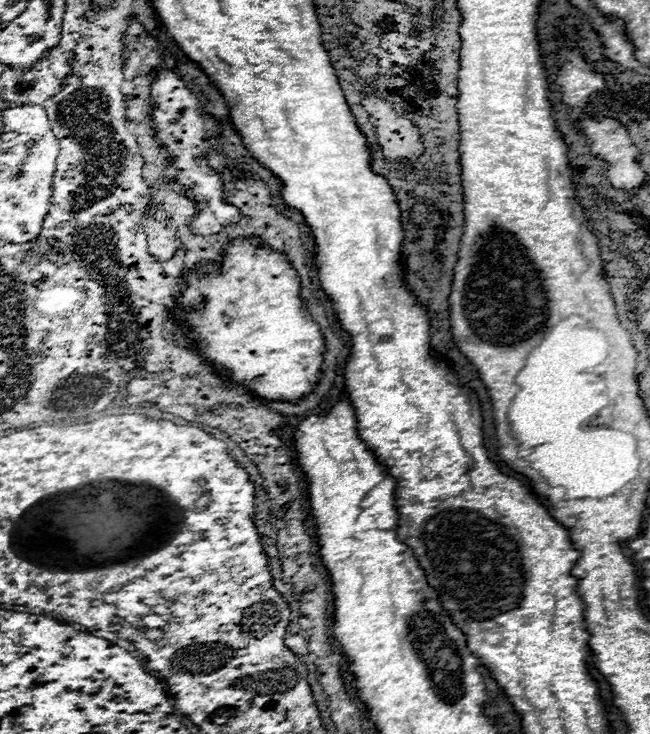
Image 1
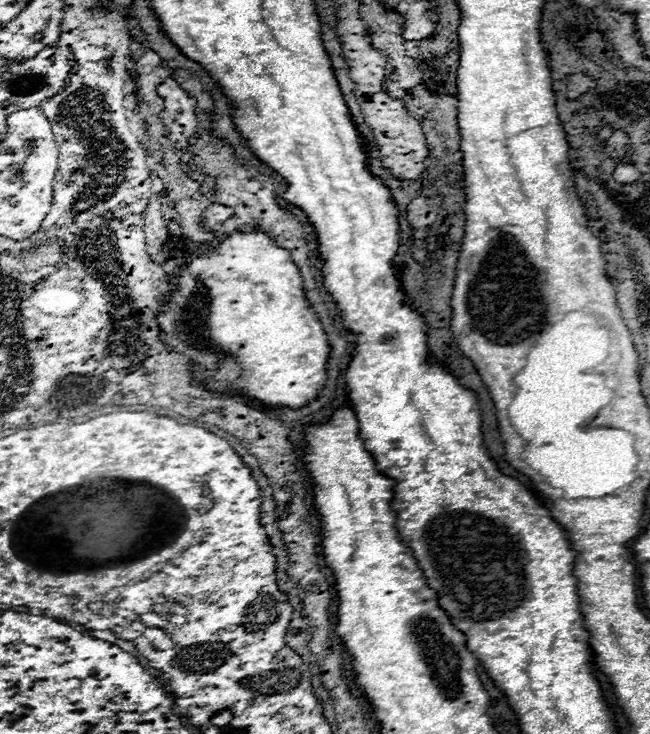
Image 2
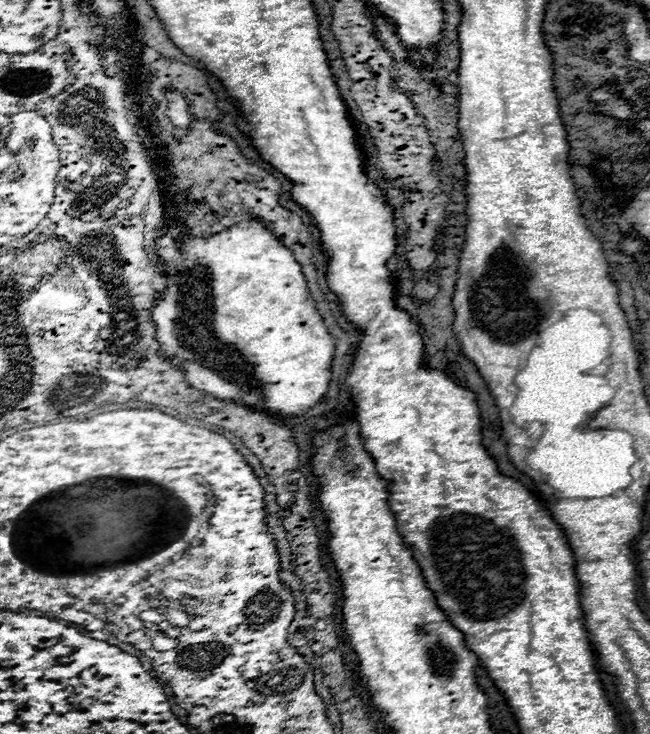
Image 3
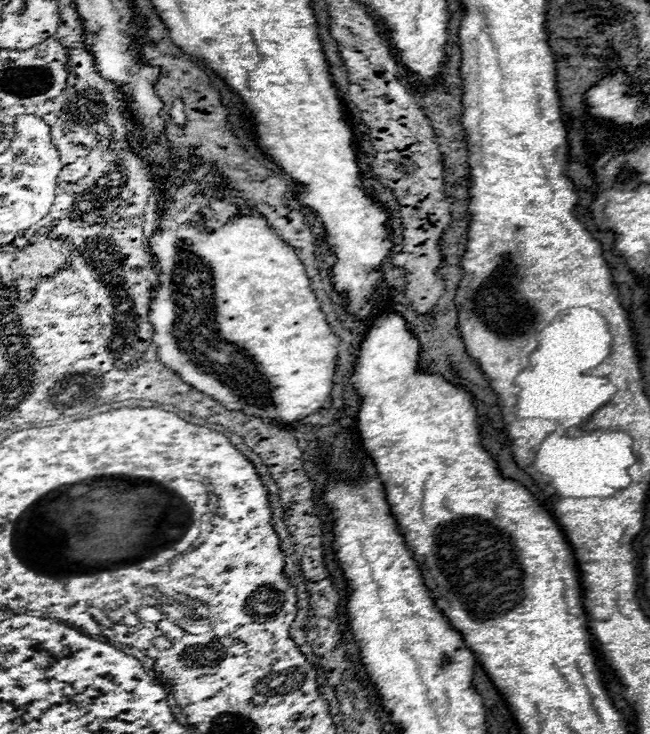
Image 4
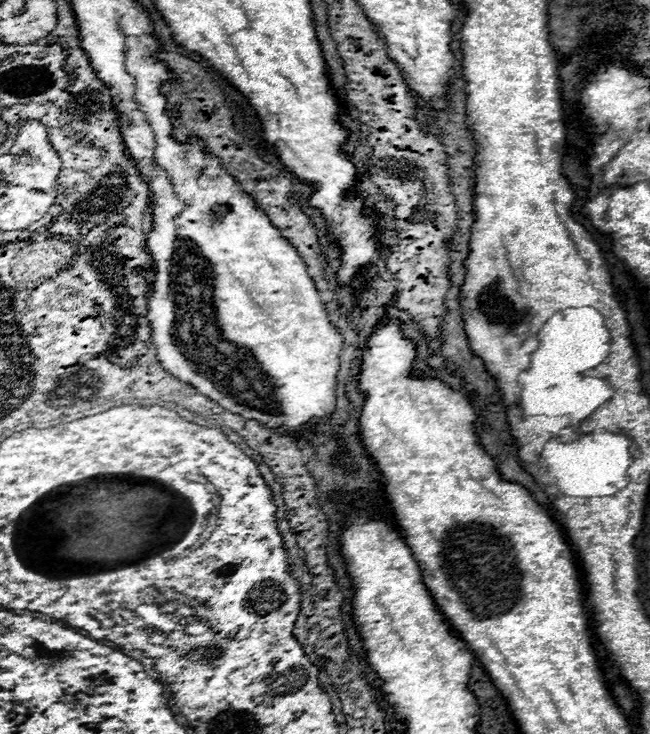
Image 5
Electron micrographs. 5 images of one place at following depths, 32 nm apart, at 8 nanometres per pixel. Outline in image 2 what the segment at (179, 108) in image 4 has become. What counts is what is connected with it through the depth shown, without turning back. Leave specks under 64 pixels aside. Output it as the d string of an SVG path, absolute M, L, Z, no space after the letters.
M172 76L156 88L156 94L166 100L164 110L160 112L160 120L168 132L166 138L174 144L176 150L184 150L190 144L190 136L198 132L200 124L194 112L196 100L190 98Z

